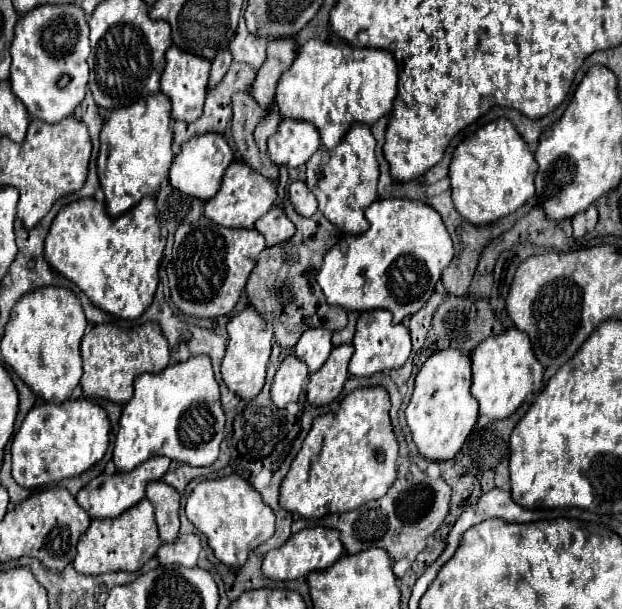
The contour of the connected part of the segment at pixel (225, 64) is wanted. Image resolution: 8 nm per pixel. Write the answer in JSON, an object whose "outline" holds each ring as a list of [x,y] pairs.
{"outline":[[[225,49],[225,51],[219,51],[217,57],[211,61],[211,73],[209,73],[209,89],[213,89],[213,85],[217,85],[221,81],[221,77],[227,73],[229,65],[231,65],[233,57],[231,53]]]}

